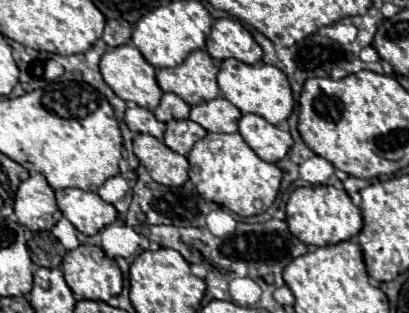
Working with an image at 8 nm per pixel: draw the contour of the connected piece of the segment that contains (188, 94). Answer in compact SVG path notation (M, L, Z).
M193 51L181 65L173 69L159 69L157 83L163 91L179 95L185 103L199 105L219 97L217 85L219 63L207 51Z

